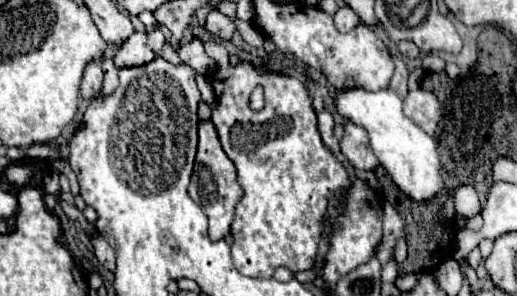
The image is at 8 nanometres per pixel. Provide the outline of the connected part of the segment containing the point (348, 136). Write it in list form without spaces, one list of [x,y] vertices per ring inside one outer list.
[[[351,121],[345,125],[345,135],[341,139],[341,153],[351,161],[355,169],[371,171],[379,165],[379,161],[371,151],[367,131]]]

